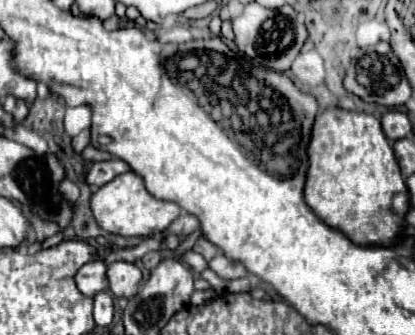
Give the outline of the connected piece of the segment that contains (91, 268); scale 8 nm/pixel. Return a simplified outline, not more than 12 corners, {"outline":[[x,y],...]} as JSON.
{"outline":[[91,261],[75,275],[83,295],[95,297],[109,289],[107,267]]}

